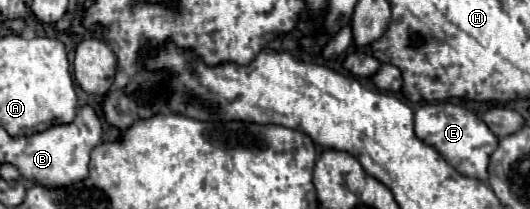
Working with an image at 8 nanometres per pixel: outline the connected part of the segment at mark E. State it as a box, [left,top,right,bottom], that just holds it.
[414,101,500,181]

